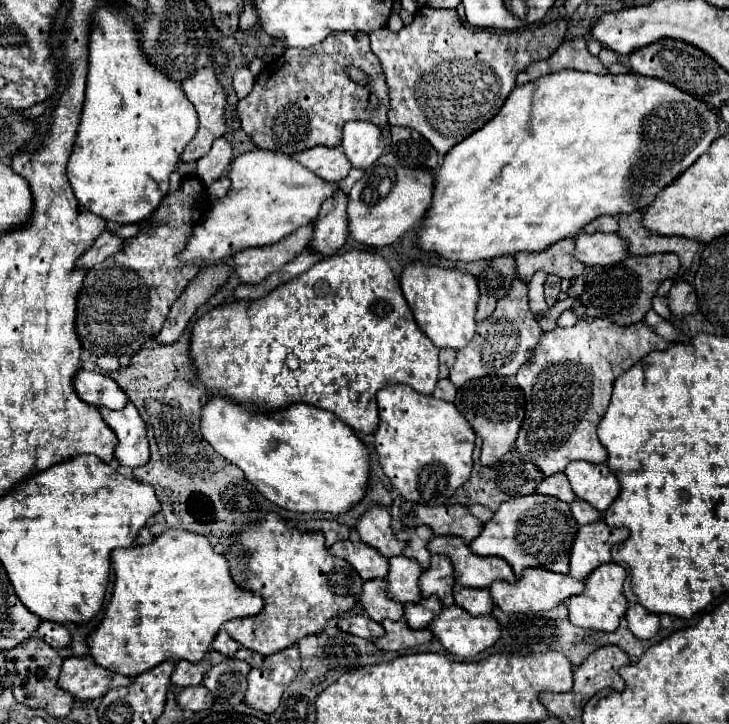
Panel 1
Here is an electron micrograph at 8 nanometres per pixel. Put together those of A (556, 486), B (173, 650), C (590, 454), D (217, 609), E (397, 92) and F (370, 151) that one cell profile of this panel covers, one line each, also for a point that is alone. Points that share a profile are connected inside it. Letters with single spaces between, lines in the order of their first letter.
A
B D
C
E
F

